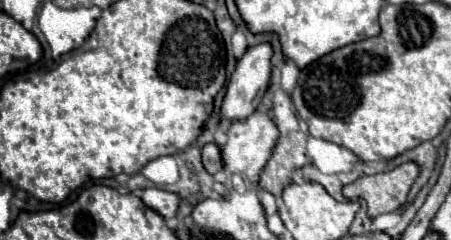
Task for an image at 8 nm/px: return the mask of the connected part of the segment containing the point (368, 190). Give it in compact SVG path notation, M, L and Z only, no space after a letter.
M402 163L386 173L360 177L346 185L342 193L348 199L364 199L368 203L368 217L374 219L382 213L398 209L406 201L406 195L418 173L420 169L416 163Z

